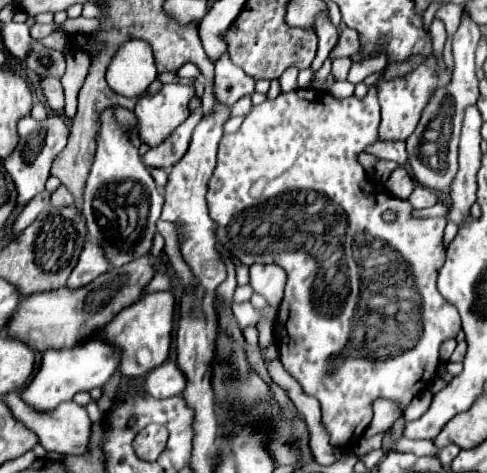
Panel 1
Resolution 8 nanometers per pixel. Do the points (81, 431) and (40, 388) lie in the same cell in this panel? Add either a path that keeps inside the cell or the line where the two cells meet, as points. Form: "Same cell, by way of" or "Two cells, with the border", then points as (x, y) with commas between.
Two cells, with the border (19, 391), (21, 399), (31, 409), (34, 409), (34, 412), (39, 413), (52, 413), (60, 404), (73, 400)

